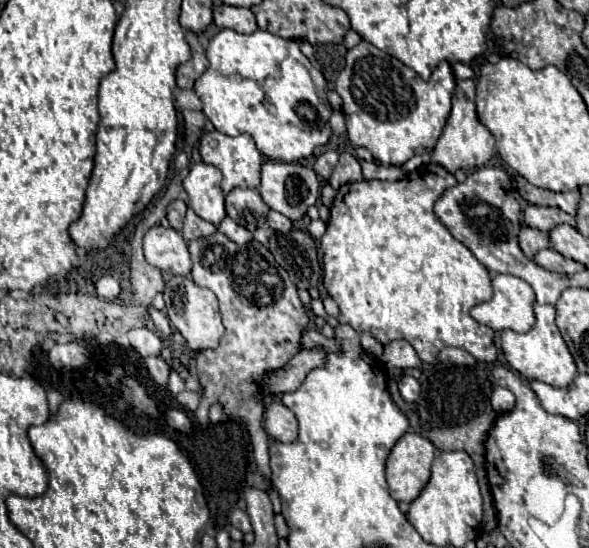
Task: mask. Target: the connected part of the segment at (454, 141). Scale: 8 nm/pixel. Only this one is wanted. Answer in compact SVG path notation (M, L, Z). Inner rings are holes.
M458 80L456 82L456 90L454 90L454 96L452 96L450 118L446 122L446 128L444 128L440 140L436 142L436 146L432 150L430 162L440 164L442 168L446 168L452 174L456 170L482 168L490 160L490 156L494 152L494 136L476 118L474 96L476 96L476 88L474 88L472 80Z

